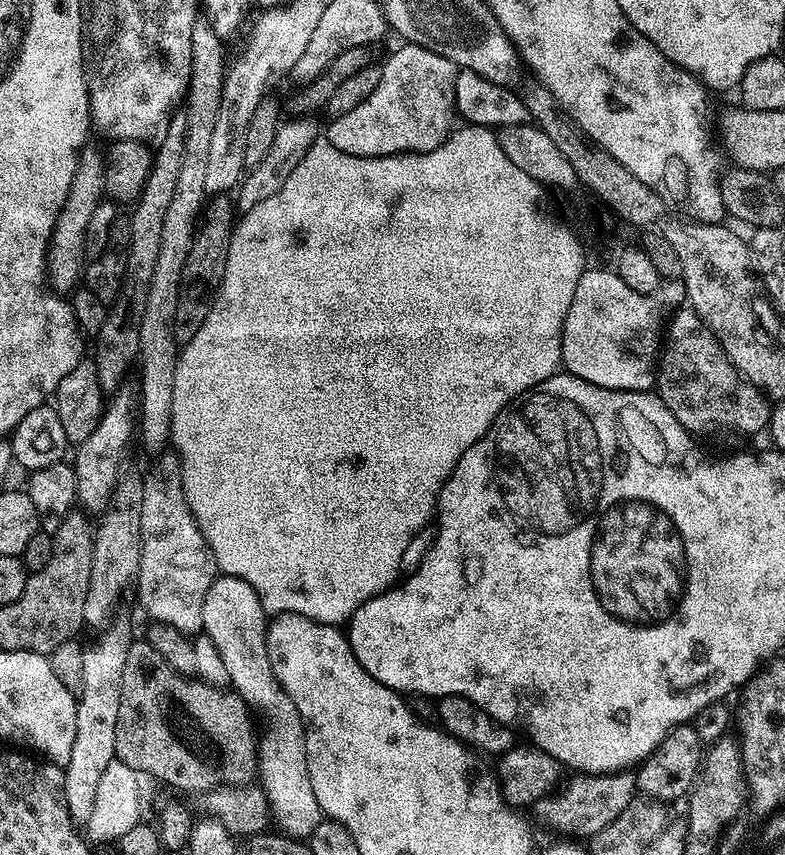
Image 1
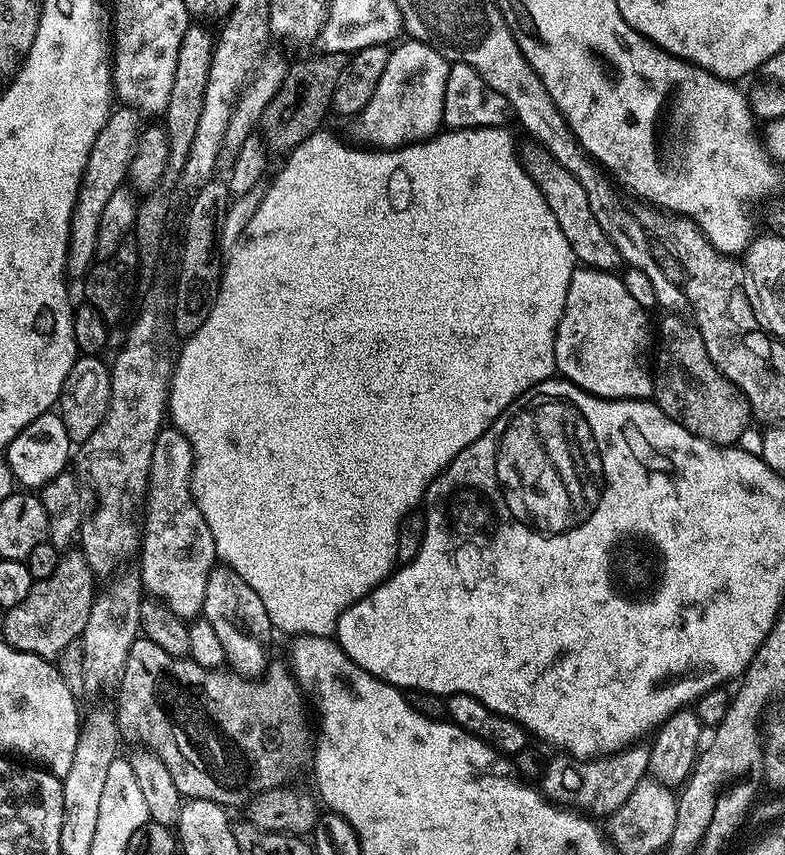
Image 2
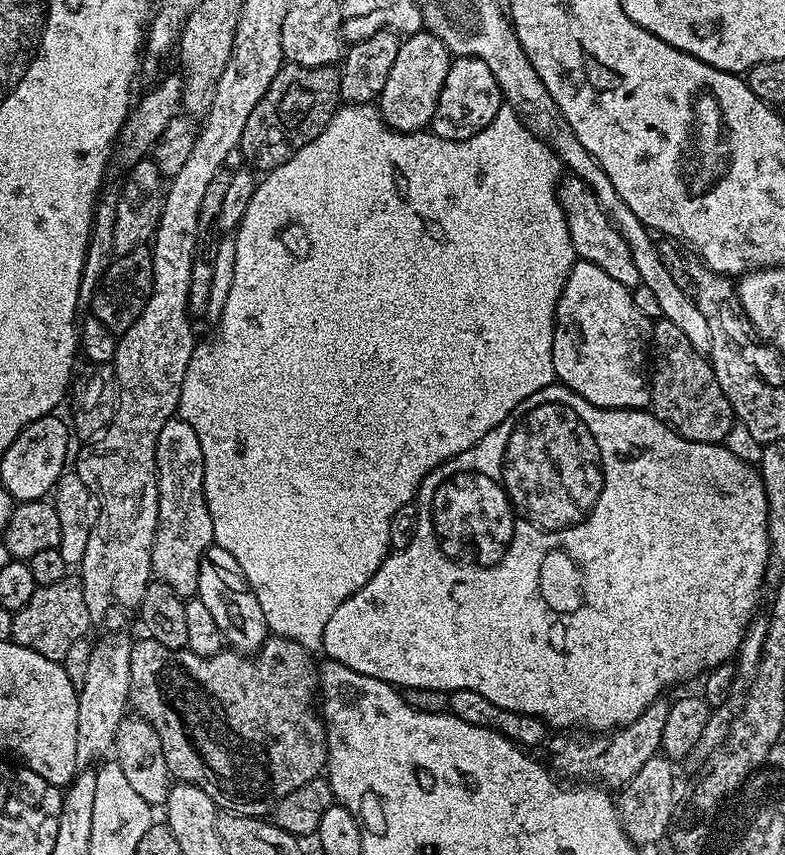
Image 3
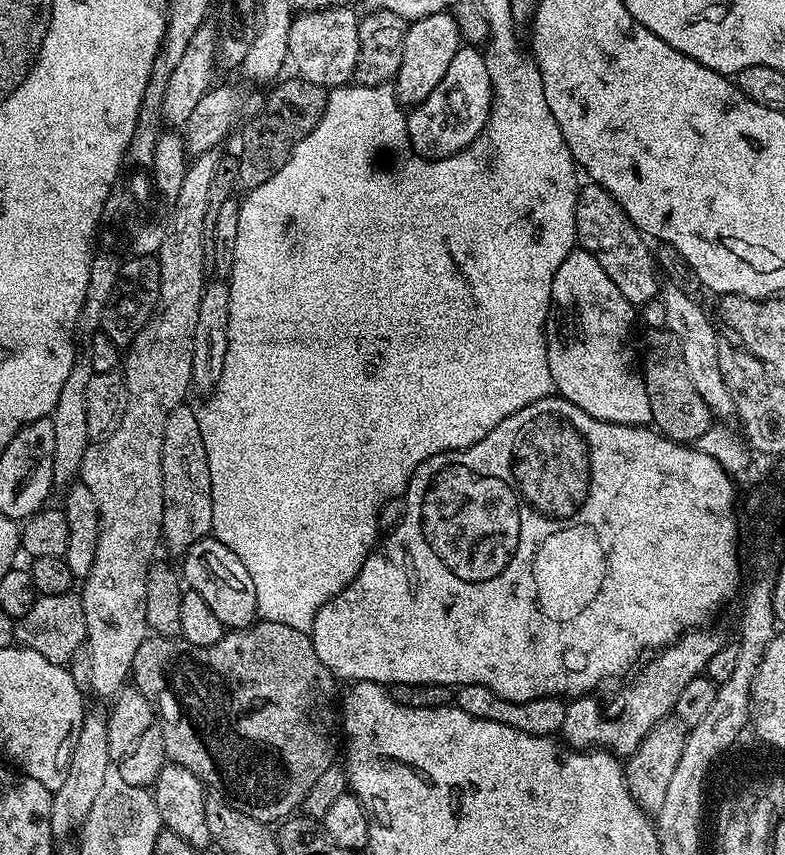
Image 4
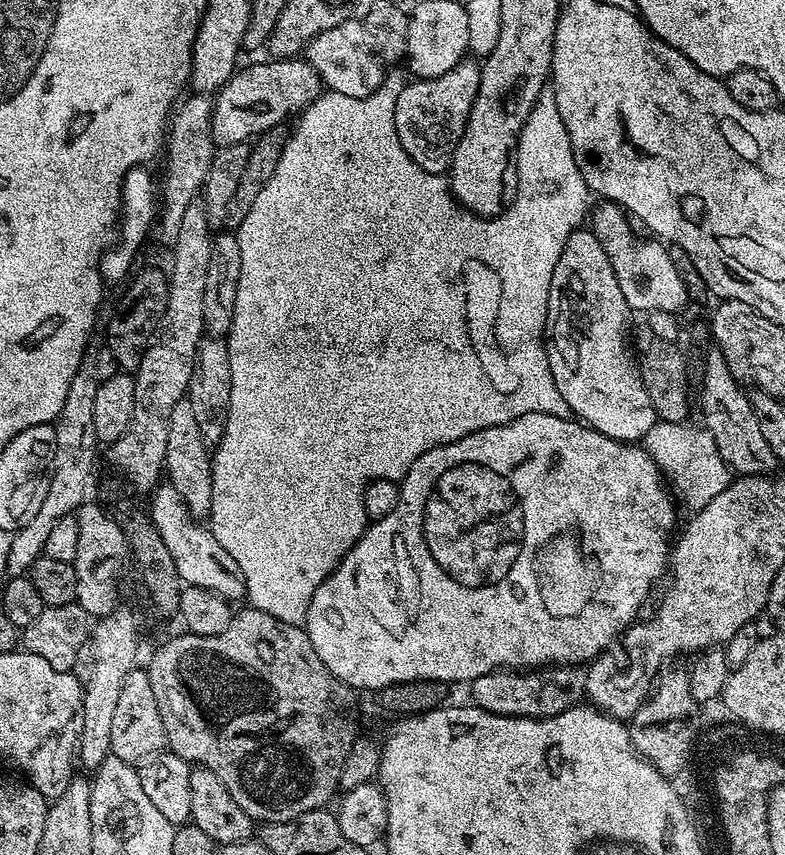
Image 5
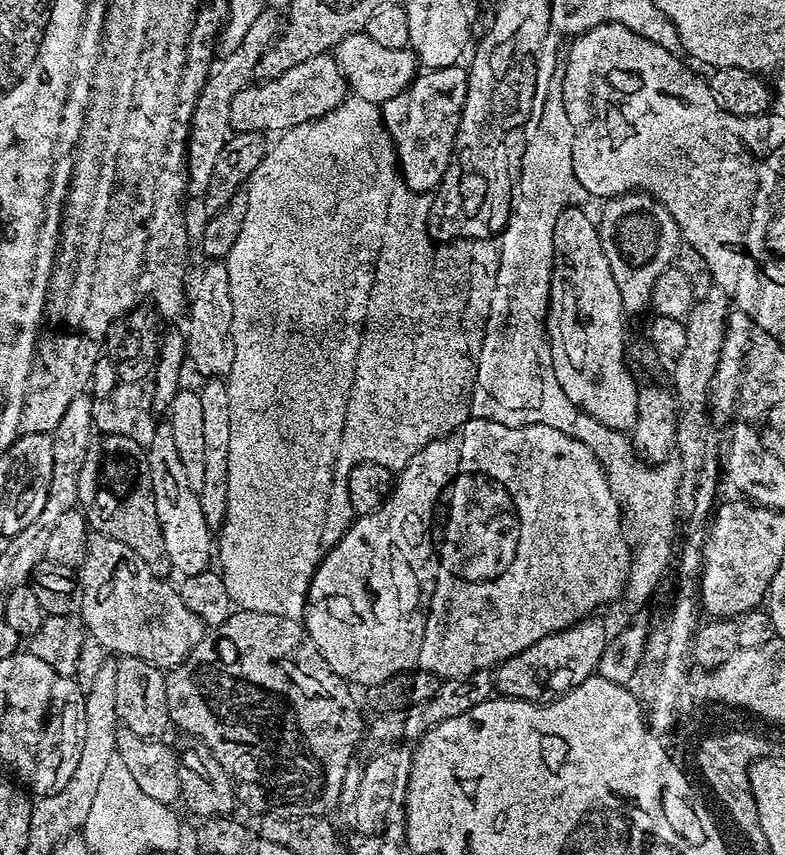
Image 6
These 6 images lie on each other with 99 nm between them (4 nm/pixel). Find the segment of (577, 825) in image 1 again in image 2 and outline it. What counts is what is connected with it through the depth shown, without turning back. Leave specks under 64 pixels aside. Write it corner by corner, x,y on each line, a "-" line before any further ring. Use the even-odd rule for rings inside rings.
629,746
610,756
590,760
556,754
549,764
547,761
539,777
538,788
544,797
557,806
575,810
589,818
609,818
649,775
649,762
650,754
644,746

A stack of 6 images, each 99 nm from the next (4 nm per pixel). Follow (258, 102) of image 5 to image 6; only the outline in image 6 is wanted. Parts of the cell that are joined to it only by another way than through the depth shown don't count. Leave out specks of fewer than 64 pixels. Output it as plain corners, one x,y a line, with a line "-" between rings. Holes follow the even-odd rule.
335,55
306,58
306,62
290,66
290,70
286,70
286,74
278,74
278,78
253,82
247,88
238,90
238,94
234,94
230,102
232,131
279,134
287,128
302,126
302,122
310,122
330,114
330,110
344,103
349,92

